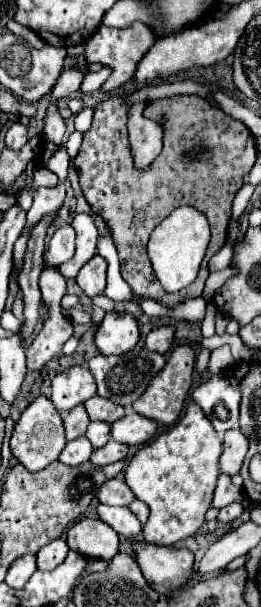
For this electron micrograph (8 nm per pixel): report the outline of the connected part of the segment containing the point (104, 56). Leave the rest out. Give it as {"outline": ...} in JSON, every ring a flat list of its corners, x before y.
{"outline":[[134,21,126,29,116,29,116,27,102,25,96,31,96,35,92,35,86,41,86,45,84,45,84,57,86,57,86,63,102,63,104,67,110,67,112,69,110,77,102,85,102,89,106,93,110,93,110,91,114,91,116,87,120,87,124,81,128,81,136,73,136,65,140,63,140,59,146,55,146,51,152,45,154,45,152,29,146,23,142,23,142,21]]}

